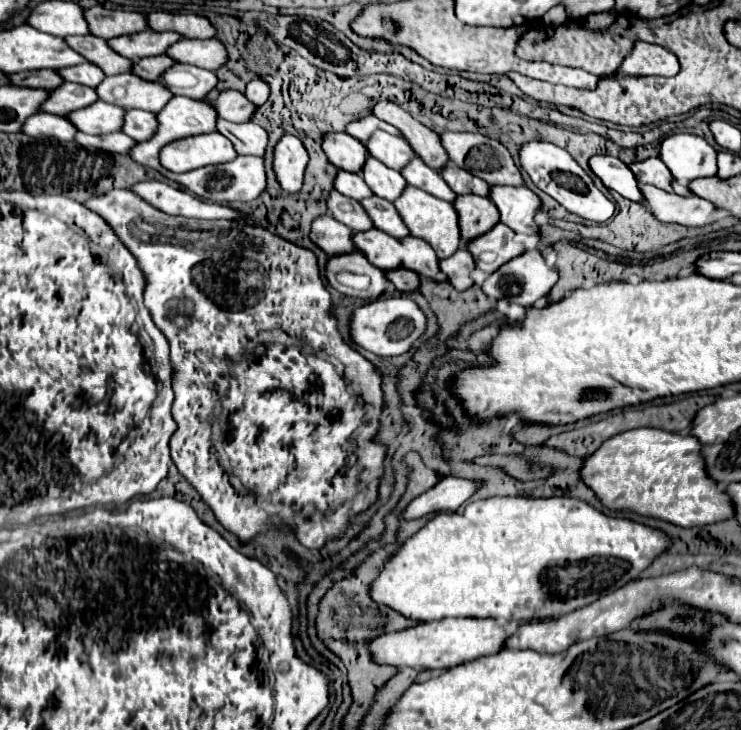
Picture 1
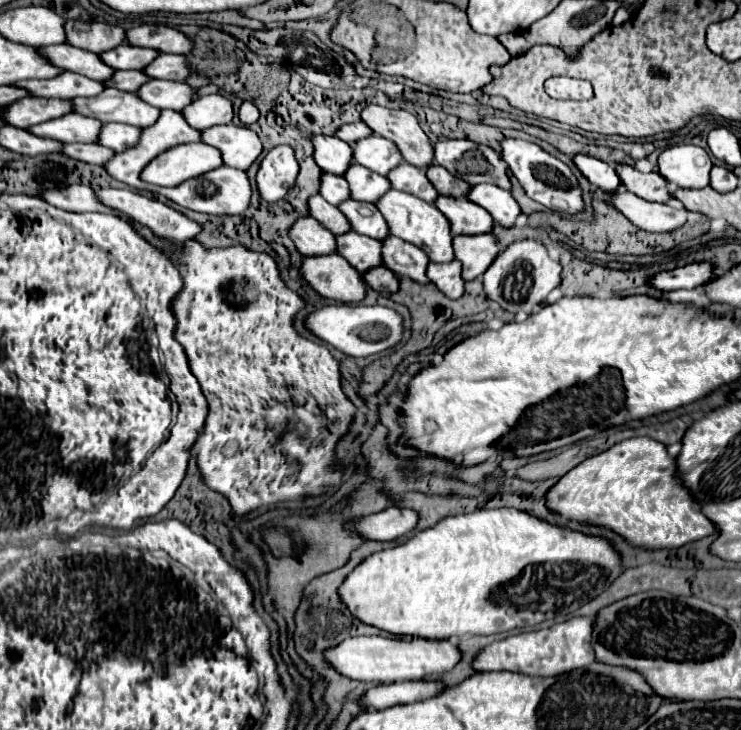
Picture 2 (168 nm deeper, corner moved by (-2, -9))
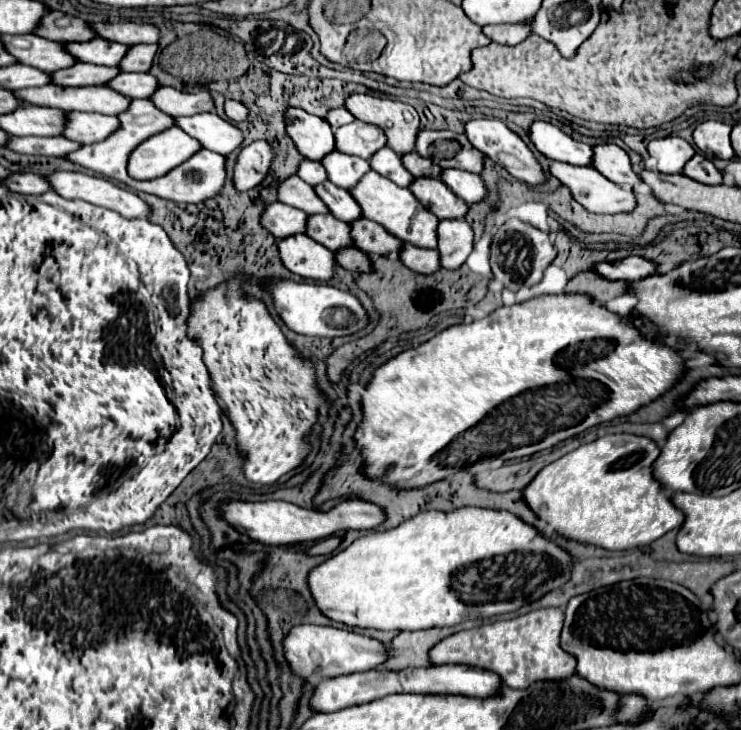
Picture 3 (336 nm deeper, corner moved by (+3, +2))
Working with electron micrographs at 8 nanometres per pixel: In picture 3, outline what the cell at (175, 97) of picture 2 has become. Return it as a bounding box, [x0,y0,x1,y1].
[105,72,157,98]

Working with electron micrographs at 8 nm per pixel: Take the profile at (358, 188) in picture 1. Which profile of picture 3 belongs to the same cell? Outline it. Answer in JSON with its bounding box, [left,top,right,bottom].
[295,160,327,184]

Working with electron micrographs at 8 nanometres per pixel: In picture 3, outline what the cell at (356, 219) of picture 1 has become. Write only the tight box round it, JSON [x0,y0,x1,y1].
[277,176,329,214]

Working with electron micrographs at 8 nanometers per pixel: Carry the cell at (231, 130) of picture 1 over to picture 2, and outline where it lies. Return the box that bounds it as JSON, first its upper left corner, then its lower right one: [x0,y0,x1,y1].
[202,125,262,171]

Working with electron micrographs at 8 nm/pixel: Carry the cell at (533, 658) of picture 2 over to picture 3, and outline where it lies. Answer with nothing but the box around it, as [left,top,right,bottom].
[429,608,575,688]

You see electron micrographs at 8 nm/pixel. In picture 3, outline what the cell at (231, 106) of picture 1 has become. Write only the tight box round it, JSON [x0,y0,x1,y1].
[149,86,213,116]

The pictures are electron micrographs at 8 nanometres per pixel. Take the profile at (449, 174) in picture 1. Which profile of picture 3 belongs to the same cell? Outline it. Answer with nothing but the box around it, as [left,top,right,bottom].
[401,152,441,178]

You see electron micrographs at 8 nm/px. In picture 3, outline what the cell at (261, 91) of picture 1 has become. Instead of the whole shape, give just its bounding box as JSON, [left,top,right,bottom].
[225,100,247,122]

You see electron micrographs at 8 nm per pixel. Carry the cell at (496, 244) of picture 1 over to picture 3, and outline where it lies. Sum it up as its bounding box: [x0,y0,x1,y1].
[437,220,473,268]

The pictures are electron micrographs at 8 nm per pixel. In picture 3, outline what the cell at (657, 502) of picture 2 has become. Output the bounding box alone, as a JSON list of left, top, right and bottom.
[523,434,683,552]

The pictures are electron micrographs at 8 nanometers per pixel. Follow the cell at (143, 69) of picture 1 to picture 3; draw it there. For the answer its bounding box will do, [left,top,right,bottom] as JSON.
[51,64,119,86]

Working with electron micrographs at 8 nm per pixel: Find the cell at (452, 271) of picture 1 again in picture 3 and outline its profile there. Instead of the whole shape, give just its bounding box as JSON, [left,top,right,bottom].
[399,242,439,274]

